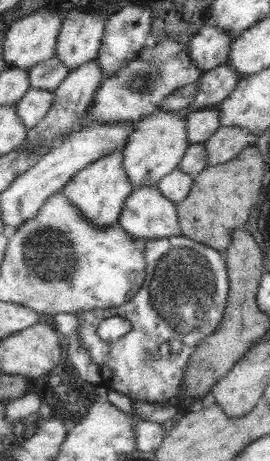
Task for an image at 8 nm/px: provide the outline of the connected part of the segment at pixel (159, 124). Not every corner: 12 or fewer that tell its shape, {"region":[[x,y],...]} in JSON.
{"region":[[159,109],[124,151],[136,190],[158,186],[194,144],[189,121]]}

